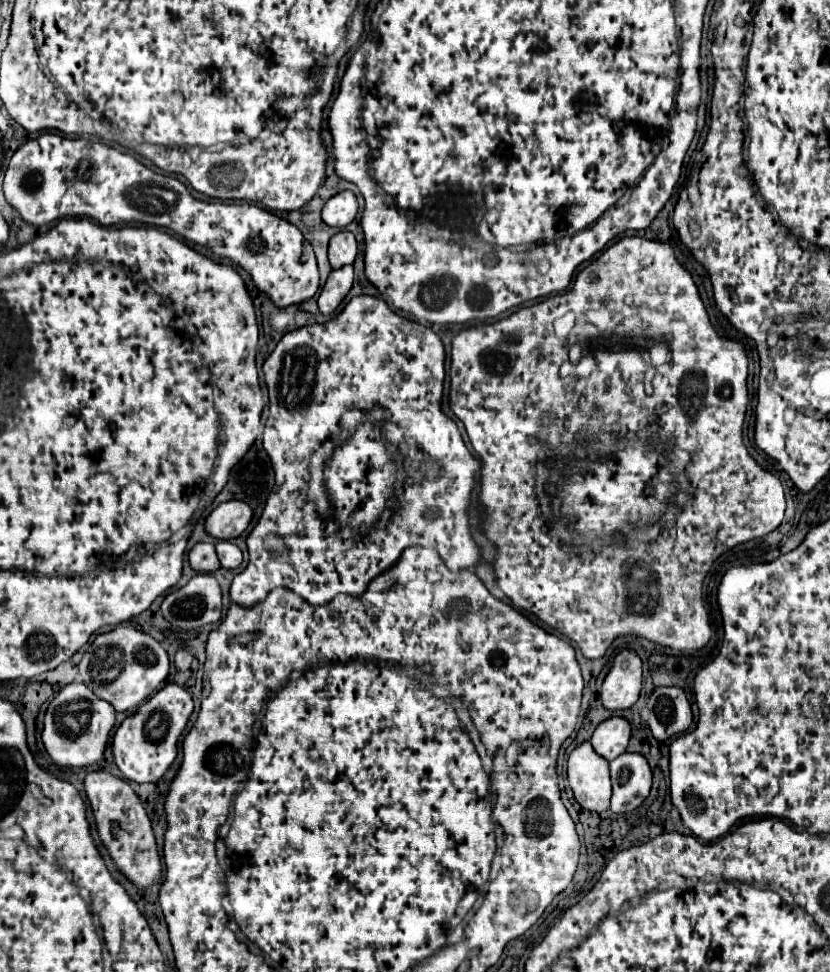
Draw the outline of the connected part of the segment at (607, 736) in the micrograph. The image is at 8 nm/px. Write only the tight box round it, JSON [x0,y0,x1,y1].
[590,716,630,762]

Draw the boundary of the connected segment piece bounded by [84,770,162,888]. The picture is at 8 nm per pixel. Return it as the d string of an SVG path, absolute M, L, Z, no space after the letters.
M96 770L96 772L86 774L84 788L86 788L86 796L90 800L90 806L94 810L98 834L100 834L104 846L108 848L114 864L120 868L120 872L128 880L132 880L138 888L148 888L156 880L160 880L162 868L160 868L160 856L156 850L152 824L142 806L142 800L136 796L132 786L126 780L114 776L106 770Z

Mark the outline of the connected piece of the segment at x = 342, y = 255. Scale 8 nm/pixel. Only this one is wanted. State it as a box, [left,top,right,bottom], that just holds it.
[328,230,358,268]

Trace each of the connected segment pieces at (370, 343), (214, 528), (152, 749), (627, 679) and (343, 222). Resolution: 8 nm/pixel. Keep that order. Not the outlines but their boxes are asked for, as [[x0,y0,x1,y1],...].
[[230,296,480,606],[206,500,252,540],[112,684,194,784],[600,650,642,710],[322,192,358,228]]

